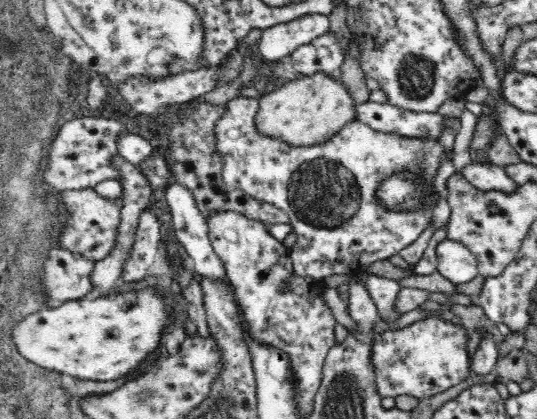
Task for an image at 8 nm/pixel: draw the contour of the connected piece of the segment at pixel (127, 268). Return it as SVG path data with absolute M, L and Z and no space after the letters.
M144 208L138 216L138 228L136 228L136 242L132 244L132 250L128 252L126 260L122 262L122 284L124 288L130 286L130 282L140 284L148 270L154 266L154 258L160 246L160 222L154 208Z

